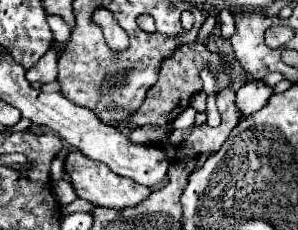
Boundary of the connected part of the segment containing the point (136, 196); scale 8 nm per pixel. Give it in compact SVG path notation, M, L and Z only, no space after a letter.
M74 150L74 152L68 154L68 158L66 158L66 174L72 180L72 186L74 186L76 194L78 194L78 198L84 198L84 200L92 202L94 206L124 210L124 208L132 208L132 206L142 204L152 192L150 188L146 188L142 184L134 184L132 178L118 176L110 168L106 168L104 164L86 158L80 150Z

